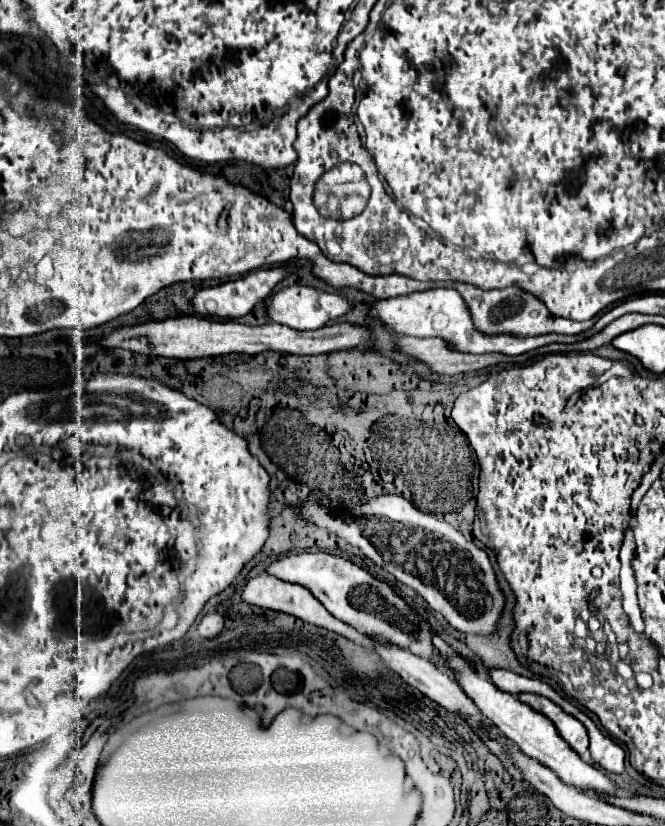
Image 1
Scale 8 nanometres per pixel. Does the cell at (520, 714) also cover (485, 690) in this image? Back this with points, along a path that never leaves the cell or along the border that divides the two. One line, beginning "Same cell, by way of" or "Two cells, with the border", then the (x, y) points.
Same cell, by way of (501, 704)

